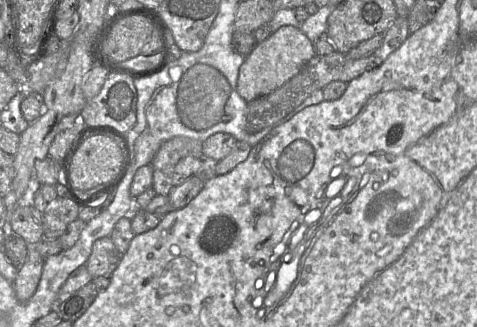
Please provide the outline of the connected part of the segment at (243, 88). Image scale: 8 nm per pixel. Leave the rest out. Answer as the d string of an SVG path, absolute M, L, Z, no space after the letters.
M280 27L270 36L257 43L239 68L237 92L246 101L265 96L288 82L315 56L314 44L297 27Z

